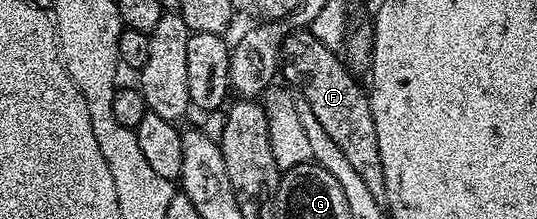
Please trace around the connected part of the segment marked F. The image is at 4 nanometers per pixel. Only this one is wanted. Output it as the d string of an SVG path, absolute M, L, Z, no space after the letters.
M296 28L283 40L281 77L305 103L309 103L314 118L325 127L326 134L337 143L346 161L361 177L369 192L380 203L386 202L385 175L377 147L377 127L373 123L371 99L366 88L355 82L356 74L345 64L336 50L325 47L306 28Z

